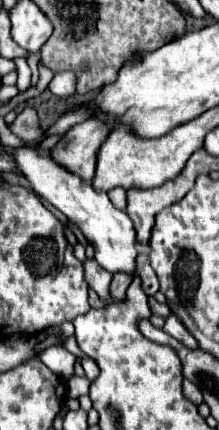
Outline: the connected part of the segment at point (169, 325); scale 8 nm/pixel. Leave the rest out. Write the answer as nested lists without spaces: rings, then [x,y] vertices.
[[[169,316],[167,320],[165,320],[165,326],[163,326],[163,330],[167,332],[167,334],[171,334],[173,338],[177,338],[179,342],[183,342],[187,348],[199,348],[197,346],[197,340],[189,334],[189,330],[185,330],[185,326],[181,326],[181,320],[177,318],[177,316]]]

